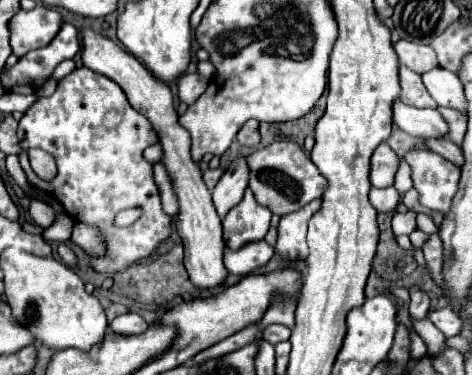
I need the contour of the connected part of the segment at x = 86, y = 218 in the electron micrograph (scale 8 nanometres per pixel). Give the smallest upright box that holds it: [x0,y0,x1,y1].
[17,66,173,276]

